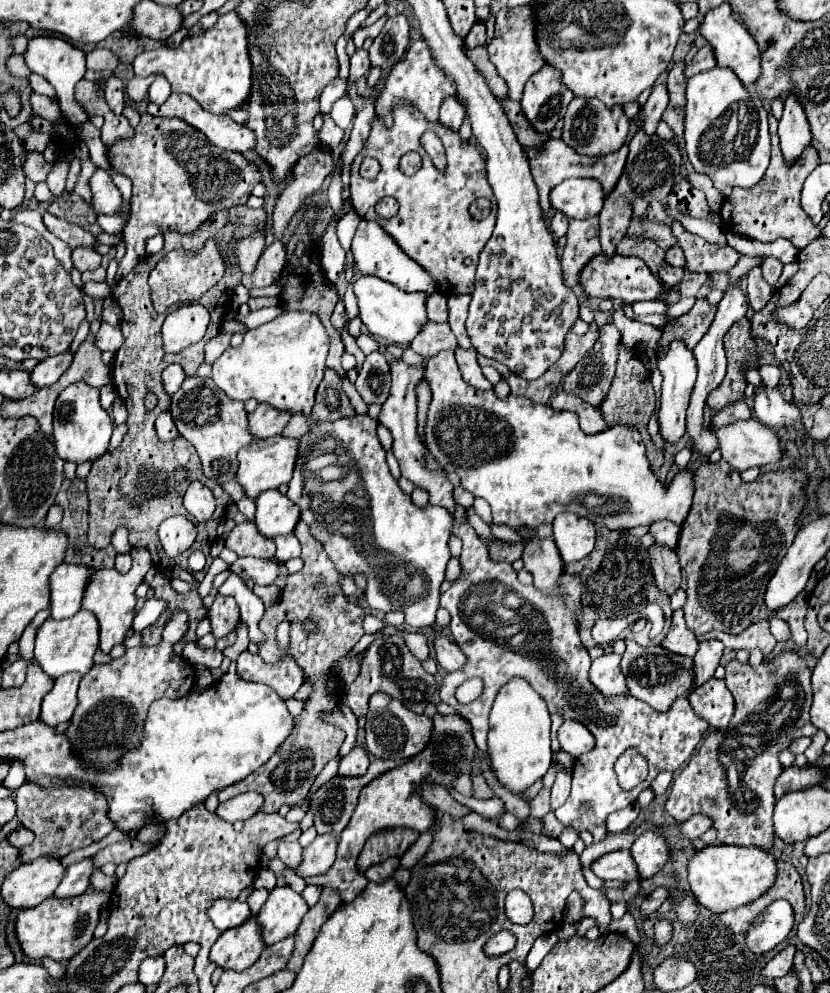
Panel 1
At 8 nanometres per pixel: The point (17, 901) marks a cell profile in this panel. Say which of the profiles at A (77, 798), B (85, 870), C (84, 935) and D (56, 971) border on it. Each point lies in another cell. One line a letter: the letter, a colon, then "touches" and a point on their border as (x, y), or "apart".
A: touches (40, 856)
B: touches (60, 881)
C: touches (38, 904)
D: apart

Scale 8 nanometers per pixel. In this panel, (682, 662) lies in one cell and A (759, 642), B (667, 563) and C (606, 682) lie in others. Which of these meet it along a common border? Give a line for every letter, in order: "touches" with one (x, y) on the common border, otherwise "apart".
A: apart
B: apart
C: touches (624, 675)

